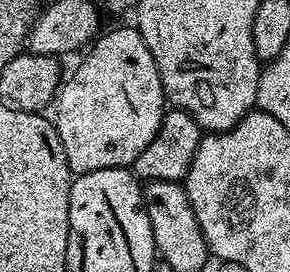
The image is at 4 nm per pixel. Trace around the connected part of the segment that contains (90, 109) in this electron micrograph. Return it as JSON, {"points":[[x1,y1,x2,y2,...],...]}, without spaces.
{"points":[[133,26,104,32,92,41,91,47,84,53,86,56,82,58,81,65,74,70,73,77,70,80,68,77,62,83,55,101,57,133,67,154,69,171,73,174,104,168,129,168,135,158,143,154,151,138,155,138,161,119,167,111,159,70,155,66,155,58,151,58,151,50,147,50,147,42,143,42,141,33]]}

